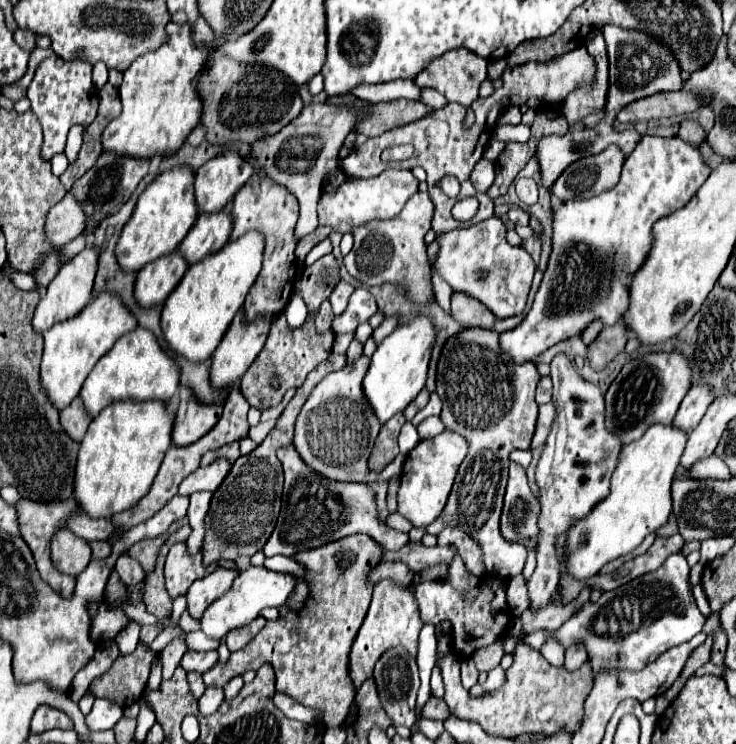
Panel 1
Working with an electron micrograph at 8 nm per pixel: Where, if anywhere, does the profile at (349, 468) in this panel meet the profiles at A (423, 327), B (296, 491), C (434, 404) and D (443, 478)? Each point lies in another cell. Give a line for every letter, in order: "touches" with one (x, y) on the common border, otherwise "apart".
A: touches (365, 398)
B: touches (322, 474)
C: apart
D: touches (402, 465)

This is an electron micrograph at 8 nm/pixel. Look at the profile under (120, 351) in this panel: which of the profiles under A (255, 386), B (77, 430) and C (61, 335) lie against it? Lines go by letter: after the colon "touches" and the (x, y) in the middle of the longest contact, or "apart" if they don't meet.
A: apart
B: touches (84, 408)
C: touches (102, 357)

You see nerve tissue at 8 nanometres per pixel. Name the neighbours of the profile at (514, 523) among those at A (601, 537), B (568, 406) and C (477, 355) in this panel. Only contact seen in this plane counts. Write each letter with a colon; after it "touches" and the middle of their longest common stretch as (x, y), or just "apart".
A: apart
B: touches (538, 515)
C: touches (502, 507)

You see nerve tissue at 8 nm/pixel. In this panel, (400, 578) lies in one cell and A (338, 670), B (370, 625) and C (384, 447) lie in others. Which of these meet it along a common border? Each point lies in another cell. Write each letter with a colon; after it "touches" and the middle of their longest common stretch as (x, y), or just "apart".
A: touches (367, 572)
B: touches (394, 582)
C: apart

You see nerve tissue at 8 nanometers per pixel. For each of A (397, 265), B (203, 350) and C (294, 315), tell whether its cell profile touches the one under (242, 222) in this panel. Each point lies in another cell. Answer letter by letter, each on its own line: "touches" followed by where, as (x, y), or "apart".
A: apart
B: touches (261, 260)
C: touches (288, 302)

